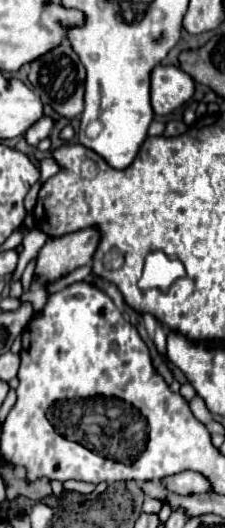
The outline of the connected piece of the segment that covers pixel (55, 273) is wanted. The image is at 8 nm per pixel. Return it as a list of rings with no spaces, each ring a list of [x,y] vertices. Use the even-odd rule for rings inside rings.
[[[97,226],[63,234],[59,238],[49,238],[37,256],[35,272],[41,276],[41,282],[51,284],[75,268],[89,264],[99,240],[101,232]]]

